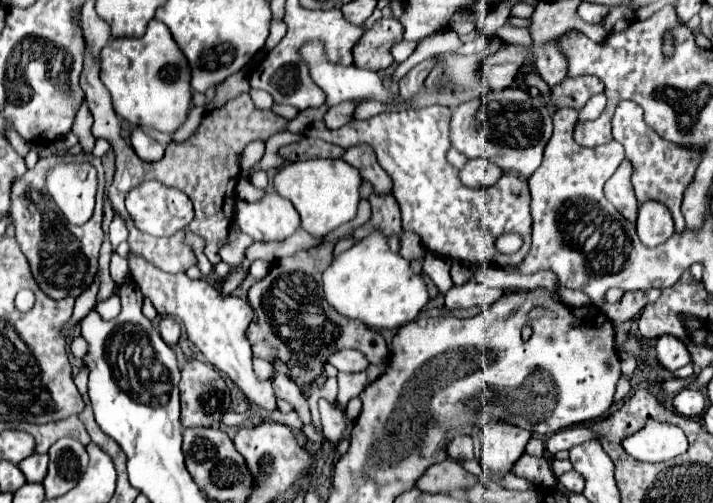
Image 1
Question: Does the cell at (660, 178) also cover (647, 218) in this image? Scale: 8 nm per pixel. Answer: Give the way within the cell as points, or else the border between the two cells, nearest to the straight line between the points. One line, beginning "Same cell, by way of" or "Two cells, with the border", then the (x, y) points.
Two cells, with the border (639, 204), (646, 203), (648, 200), (659, 200), (660, 202), (663, 202), (668, 207), (668, 210), (670, 210), (672, 218), (674, 219), (675, 233)

